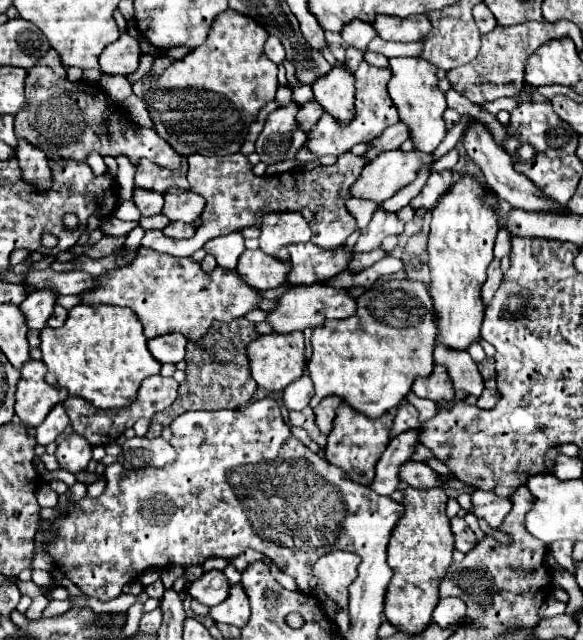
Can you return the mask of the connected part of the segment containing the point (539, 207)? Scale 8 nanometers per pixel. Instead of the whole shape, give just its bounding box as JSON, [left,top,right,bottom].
[462,123,564,211]

